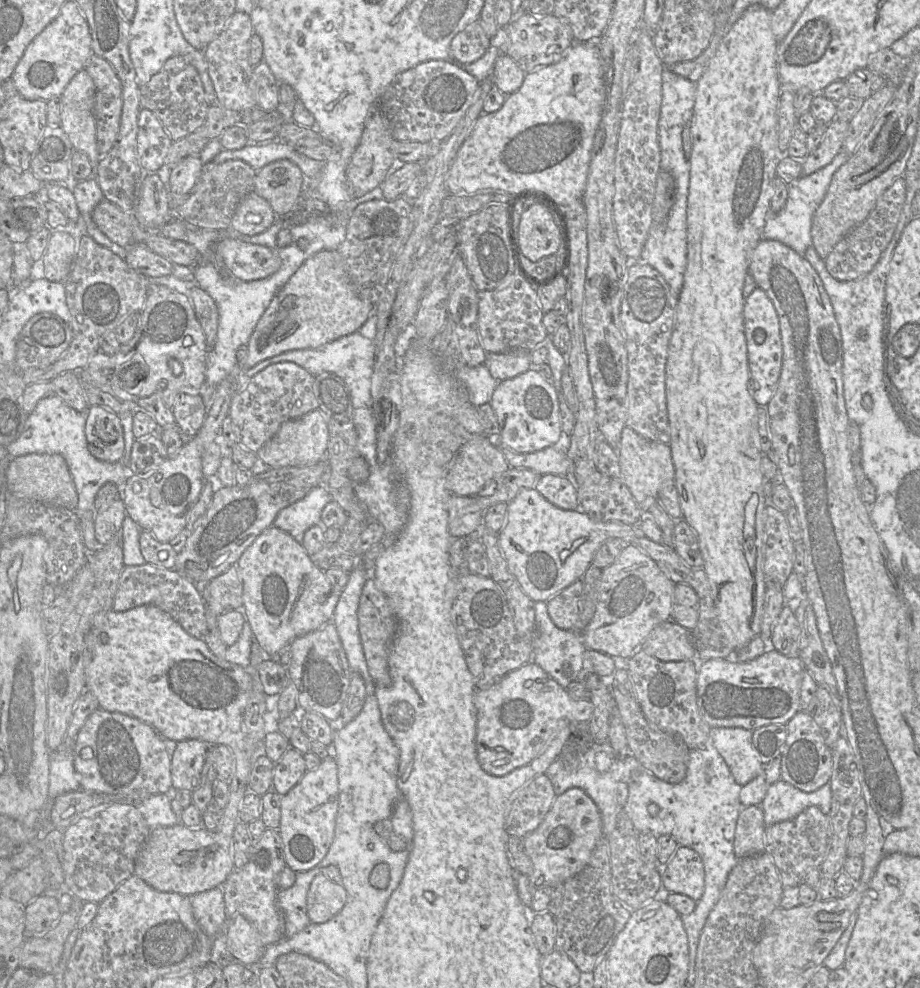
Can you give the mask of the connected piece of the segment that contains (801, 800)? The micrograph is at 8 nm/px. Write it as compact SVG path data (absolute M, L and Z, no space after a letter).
M780 779L768 787L761 804L765 825L793 819L810 806L817 806L829 815L831 799L830 782L813 792L805 792Z

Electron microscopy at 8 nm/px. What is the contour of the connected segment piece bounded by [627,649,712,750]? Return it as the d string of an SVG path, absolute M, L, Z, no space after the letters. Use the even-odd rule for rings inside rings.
M642 649L627 659L627 671L645 717L660 730L679 735L690 750L712 744L711 727L703 719L697 704L697 674L692 660L661 661Z

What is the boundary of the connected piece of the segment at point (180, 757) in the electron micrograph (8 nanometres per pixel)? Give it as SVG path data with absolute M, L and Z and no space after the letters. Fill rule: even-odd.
M191 739L177 742L171 757L172 788L193 792L200 784L209 745Z

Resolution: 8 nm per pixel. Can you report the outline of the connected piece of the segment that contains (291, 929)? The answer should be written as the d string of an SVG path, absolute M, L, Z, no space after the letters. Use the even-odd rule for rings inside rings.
M317 865L310 870L295 873L294 884L277 892L277 904L285 918L283 938L292 937L311 923L307 915L307 893L312 880L321 873L321 869Z

